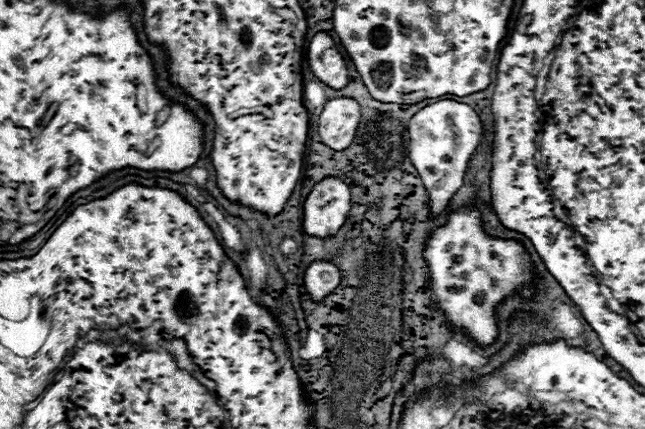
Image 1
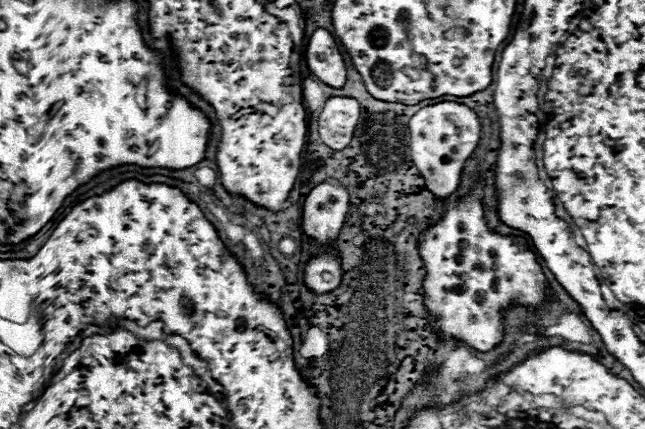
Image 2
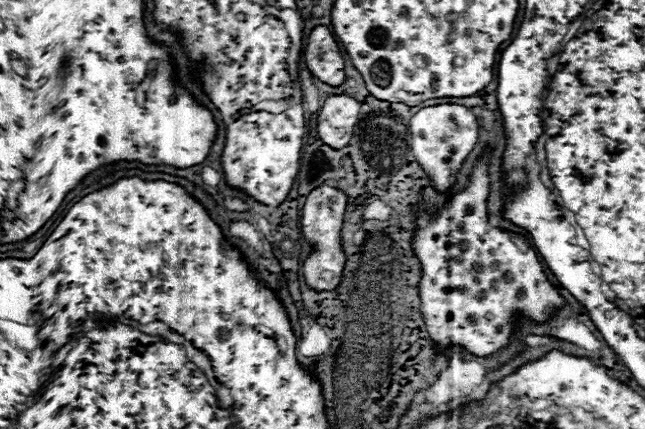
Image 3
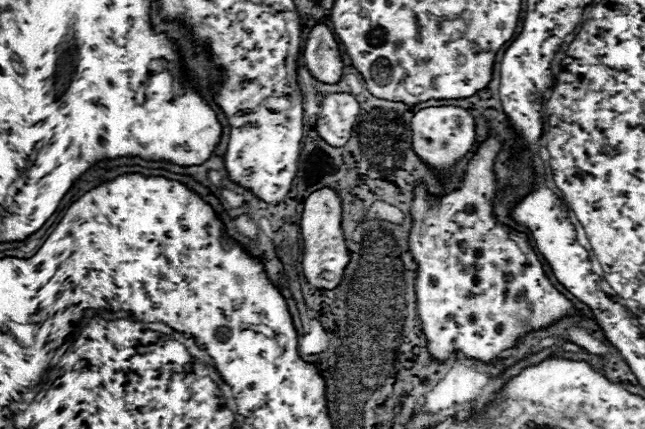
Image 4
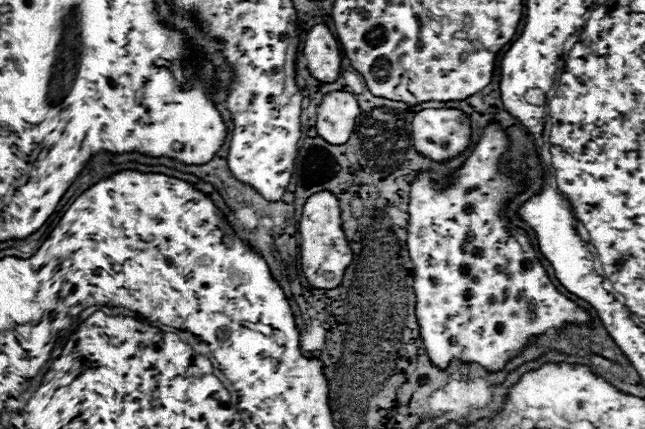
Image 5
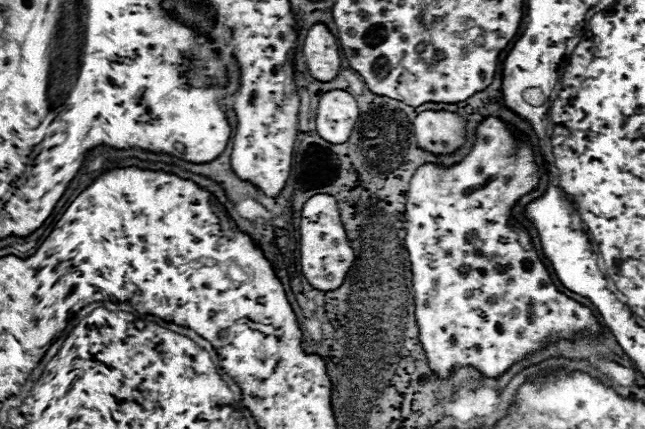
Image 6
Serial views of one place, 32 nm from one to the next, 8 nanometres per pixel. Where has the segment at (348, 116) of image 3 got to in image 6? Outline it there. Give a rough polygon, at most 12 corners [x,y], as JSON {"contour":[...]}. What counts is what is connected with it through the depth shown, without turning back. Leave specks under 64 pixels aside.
{"contour":[[344,90],[322,94],[316,132],[332,144],[348,140],[358,104]]}

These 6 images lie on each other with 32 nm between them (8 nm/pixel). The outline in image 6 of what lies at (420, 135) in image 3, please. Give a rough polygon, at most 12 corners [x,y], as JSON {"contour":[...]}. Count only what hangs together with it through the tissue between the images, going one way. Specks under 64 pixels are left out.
{"contour":[[420,112],[416,140],[450,154],[466,140],[466,124],[452,112]]}

